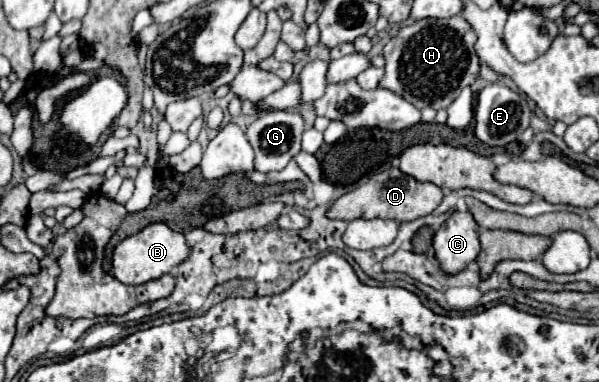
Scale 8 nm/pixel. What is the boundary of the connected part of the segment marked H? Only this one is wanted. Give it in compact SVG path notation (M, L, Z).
M462 16L446 20L424 18L402 28L384 46L386 74L380 86L400 94L420 110L426 106L432 106L434 110L448 108L458 98L460 90L470 86L478 76L480 60L474 50L474 36L474 30Z

